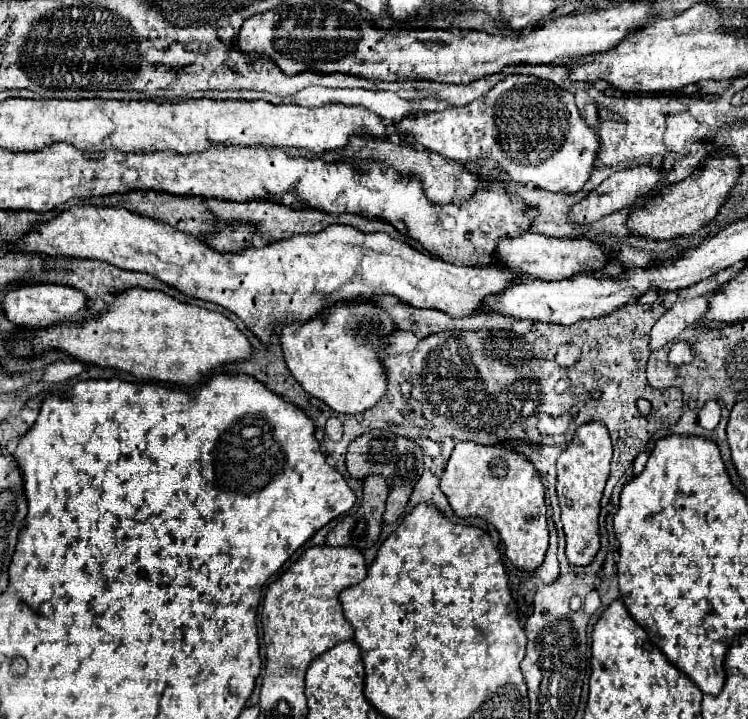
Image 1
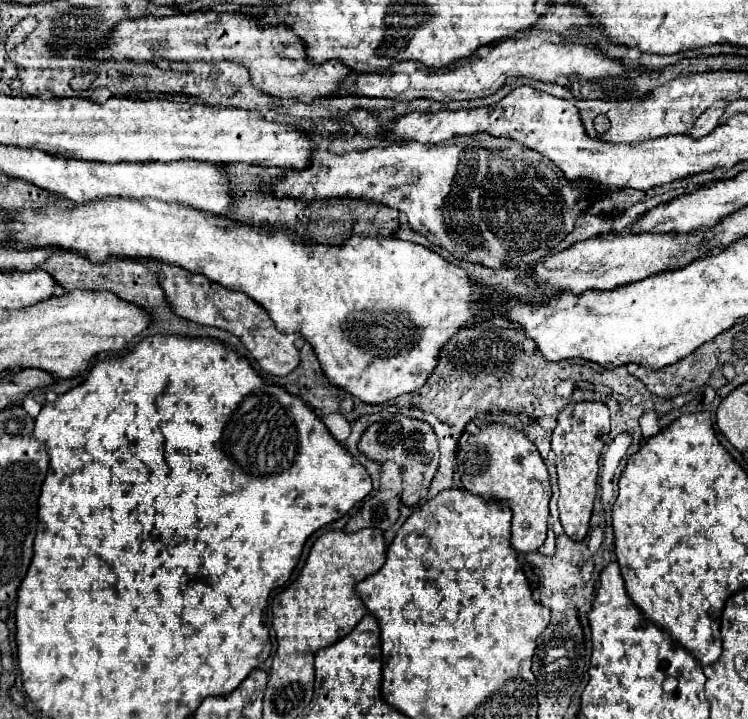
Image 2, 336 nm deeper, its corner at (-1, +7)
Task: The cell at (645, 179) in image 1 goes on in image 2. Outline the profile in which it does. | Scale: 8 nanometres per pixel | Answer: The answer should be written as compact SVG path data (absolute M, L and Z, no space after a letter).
M718 101L716 105L712 105L708 111L704 111L704 113L696 119L690 137L700 137L700 135L712 133L712 131L718 127L720 117L722 117L722 101Z

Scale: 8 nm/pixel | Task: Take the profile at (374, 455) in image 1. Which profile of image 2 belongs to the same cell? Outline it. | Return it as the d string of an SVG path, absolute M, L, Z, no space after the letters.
M392 415L392 419L384 419L384 421L376 421L372 423L360 443L358 449L372 461L394 461L400 465L402 469L402 479L404 479L404 491L402 491L402 503L408 507L414 507L422 497L426 497L432 477L438 471L438 441L436 441L436 433L434 429L420 419L412 419L406 415Z

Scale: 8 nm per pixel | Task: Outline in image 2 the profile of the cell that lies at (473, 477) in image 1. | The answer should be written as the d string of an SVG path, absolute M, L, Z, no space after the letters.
M506 423L484 425L476 435L472 435L458 449L456 473L460 475L460 481L462 481L466 491L470 491L474 495L482 495L488 501L506 501L510 505L510 509L514 513L514 519L512 519L512 547L518 553L538 551L538 547L544 543L546 531L548 531L548 501L550 501L552 489L550 489L550 477L548 477L546 465L544 465L538 449L536 449L536 445L522 431L516 431Z

